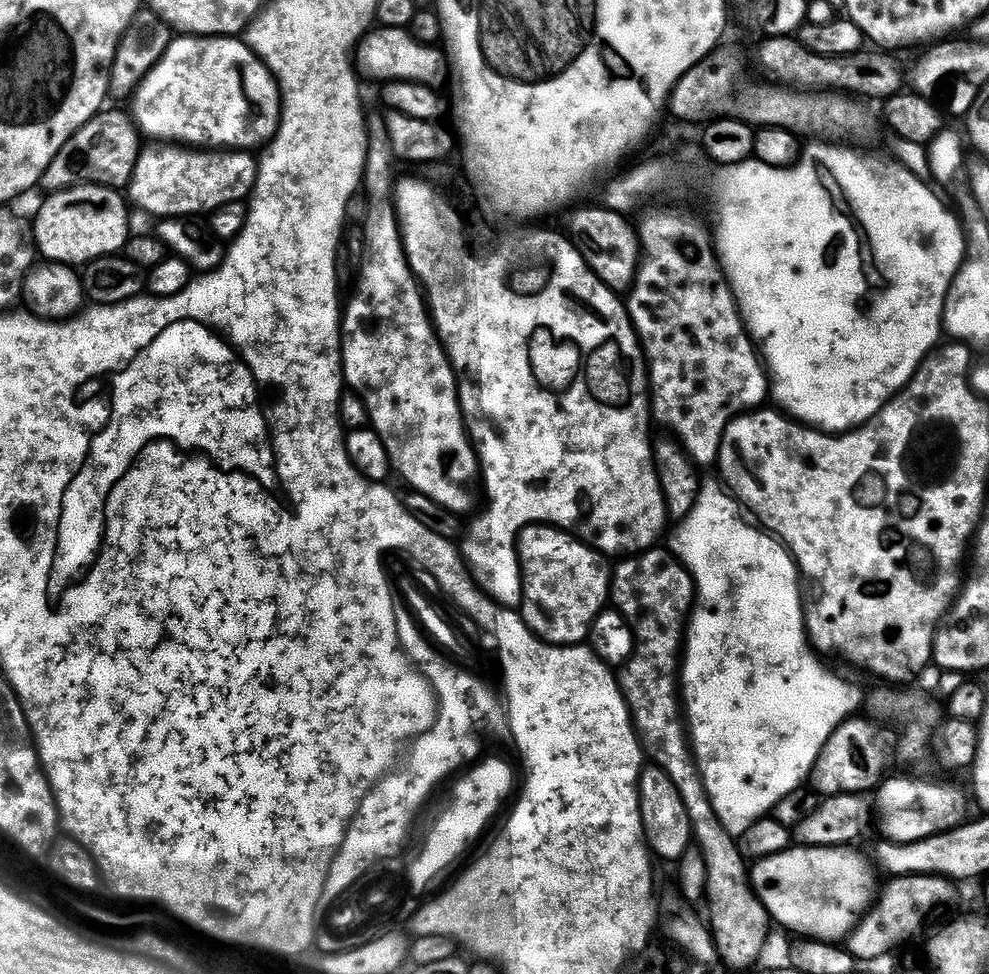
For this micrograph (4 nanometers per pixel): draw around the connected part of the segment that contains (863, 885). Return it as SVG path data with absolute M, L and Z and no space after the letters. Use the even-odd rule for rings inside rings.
M793 846L782 854L755 861L750 868L750 885L757 899L773 921L792 932L801 932L804 936L813 936L816 942L843 941L864 918L865 912L872 907L877 895L871 872L866 868L862 857L849 847L811 846L799 848Z

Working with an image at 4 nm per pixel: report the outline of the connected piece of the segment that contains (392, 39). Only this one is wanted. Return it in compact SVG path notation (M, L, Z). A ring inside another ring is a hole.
M381 28L369 31L356 49L354 63L361 77L372 75L379 82L399 82L401 84L420 84L436 86L450 72L450 64L444 61L440 48L421 44L411 31L403 28Z

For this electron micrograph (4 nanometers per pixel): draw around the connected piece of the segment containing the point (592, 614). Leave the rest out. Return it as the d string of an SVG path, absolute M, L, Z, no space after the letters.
M546 524L522 529L514 552L520 555L520 572L524 575L522 615L528 629L549 644L583 645L589 639L593 622L610 604L613 573L609 561L572 533Z

